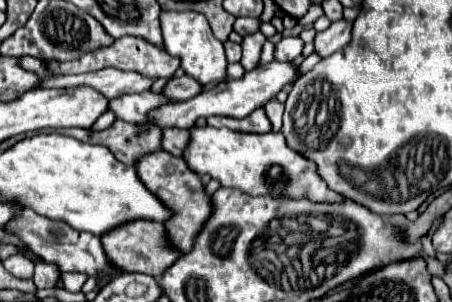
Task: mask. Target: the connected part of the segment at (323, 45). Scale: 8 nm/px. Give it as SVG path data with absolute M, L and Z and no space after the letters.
M344 18L338 22L332 22L332 26L328 30L316 34L316 48L314 50L322 58L326 58L350 44L350 38L352 38L350 32L352 32L352 22L348 22Z

